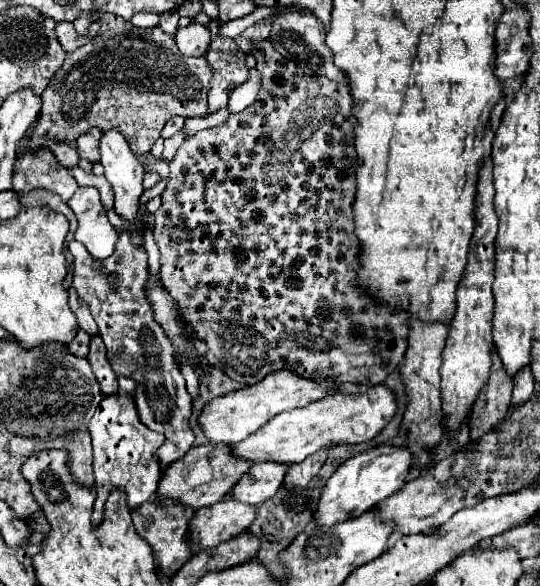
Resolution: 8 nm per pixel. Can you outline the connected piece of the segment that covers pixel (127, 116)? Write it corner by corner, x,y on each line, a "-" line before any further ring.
158,26
148,30
132,28
118,36
108,36
106,32
100,32
96,40
90,40
78,50
66,54
62,68
56,70
52,82
42,92
42,112
36,128
30,132
28,148
44,150
52,140
68,144
68,142
74,142
80,134
96,126
104,132
112,128
120,130
120,134
130,144
130,150
136,156
146,156
152,150
154,142
158,140
164,124
172,116
194,118
198,116
198,112
200,116
208,116
210,78
212,78
212,68
208,60
204,58
204,68
200,70
188,68
188,58
178,50
174,36
162,32

